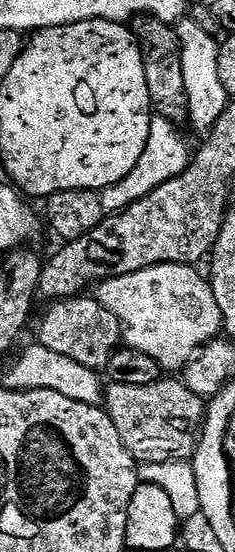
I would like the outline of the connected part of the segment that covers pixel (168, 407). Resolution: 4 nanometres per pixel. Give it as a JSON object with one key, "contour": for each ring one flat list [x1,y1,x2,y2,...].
{"contour":[[163,377,152,385,110,383,104,391,104,410,112,425,116,425,124,449,139,464,193,460,202,424,206,422,206,409,203,396,192,393,178,377]]}

